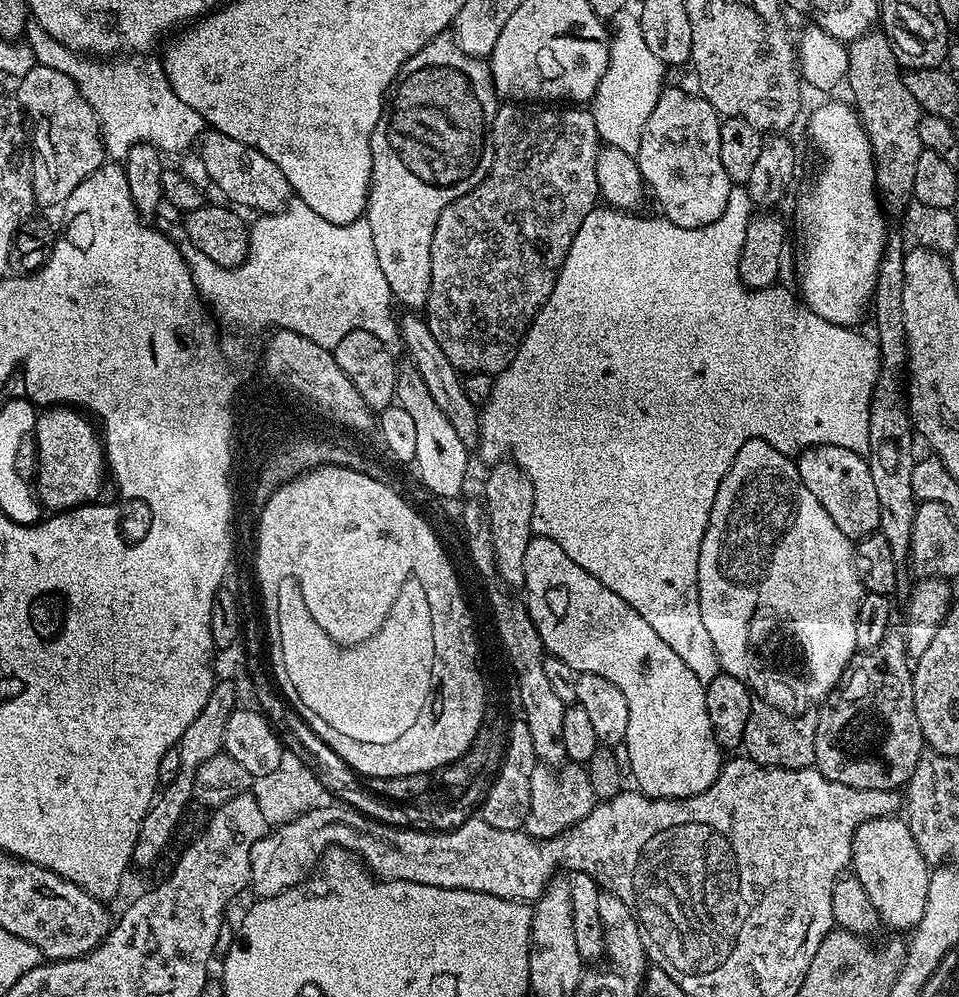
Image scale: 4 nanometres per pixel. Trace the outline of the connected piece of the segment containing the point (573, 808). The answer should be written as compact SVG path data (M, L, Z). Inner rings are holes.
M543 762L537 763L530 778L530 814L523 831L535 840L553 840L589 816L597 803L588 773L581 765L568 762L553 770Z

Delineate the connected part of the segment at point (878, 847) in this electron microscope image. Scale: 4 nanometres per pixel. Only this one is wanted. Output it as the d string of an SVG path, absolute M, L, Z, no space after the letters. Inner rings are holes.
M895 815L879 816L876 820L864 820L856 827L856 837L852 839L851 871L858 882L862 882L862 890L870 894L870 902L874 902L874 910L878 910L881 925L889 924L892 928L908 928L915 930L918 922L922 922L922 914L926 911L926 890L930 866L922 858L922 850L914 842L914 834L910 834L907 823Z

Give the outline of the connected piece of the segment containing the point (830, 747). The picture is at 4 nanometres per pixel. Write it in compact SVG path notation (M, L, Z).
M896 630L888 631L882 638L882 642L878 642L878 646L857 651L856 655L852 657L852 661L848 663L848 670L844 673L843 680L836 685L836 689L833 690L833 692L829 692L827 696L819 701L820 712L817 711L815 713L816 737L814 738L814 750L816 751L816 762L814 767L816 767L827 780L830 782L842 782L842 786L850 786L851 788L873 788L874 790L882 790L883 788L900 790L907 785L908 779L914 774L918 762L924 757L926 751L922 726L918 722L918 714L914 706L912 669L913 665L910 663L908 650L904 647L904 637Z

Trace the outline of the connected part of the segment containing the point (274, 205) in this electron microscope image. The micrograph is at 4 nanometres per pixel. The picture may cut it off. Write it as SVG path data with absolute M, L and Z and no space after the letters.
M208 130L199 137L198 151L206 164L207 173L214 185L225 196L225 201L244 208L257 208L260 214L279 212L290 199L290 189L286 182L286 174L266 154L262 154L254 146L246 146L246 142L238 142L238 138L230 138L230 134L222 134Z

